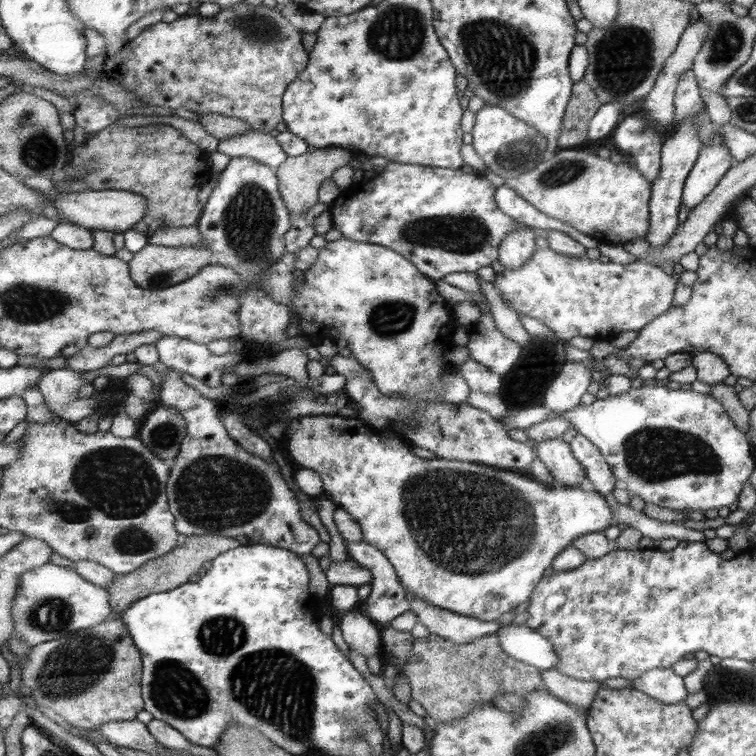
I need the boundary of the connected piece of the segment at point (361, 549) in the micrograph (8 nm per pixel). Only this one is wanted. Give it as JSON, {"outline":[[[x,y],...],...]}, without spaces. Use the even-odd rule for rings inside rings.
{"outline":[[[363,541],[344,543],[344,545],[347,556],[370,572],[370,593],[364,601],[366,618],[371,619],[379,629],[387,630],[386,624],[388,622],[391,622],[395,616],[409,610],[409,603],[405,599],[406,591],[398,581],[398,575],[394,571],[394,567],[391,566],[390,562],[387,562],[384,554]]]}

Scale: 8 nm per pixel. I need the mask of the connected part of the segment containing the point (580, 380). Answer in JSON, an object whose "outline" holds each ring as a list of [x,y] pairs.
{"outline":[[[567,361],[560,373],[550,382],[544,392],[542,404],[554,413],[573,408],[579,404],[582,394],[586,393],[591,381],[593,365],[577,364]]]}

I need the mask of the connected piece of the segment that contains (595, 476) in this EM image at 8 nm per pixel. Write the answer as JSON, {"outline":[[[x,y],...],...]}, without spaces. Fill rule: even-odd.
{"outline":[[[577,433],[569,442],[573,458],[579,462],[593,492],[605,496],[614,489],[615,477],[603,461],[602,454],[584,436]]]}

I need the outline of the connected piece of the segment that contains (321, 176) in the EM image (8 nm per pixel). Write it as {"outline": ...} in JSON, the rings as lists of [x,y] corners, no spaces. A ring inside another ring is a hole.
{"outline":[[[329,147],[315,149],[313,152],[304,152],[299,156],[286,157],[286,159],[276,168],[278,177],[278,193],[282,195],[282,201],[286,203],[289,215],[301,216],[314,208],[317,204],[317,190],[323,180],[327,180],[332,172],[340,166],[347,165],[349,160],[356,155],[350,151]]]}

